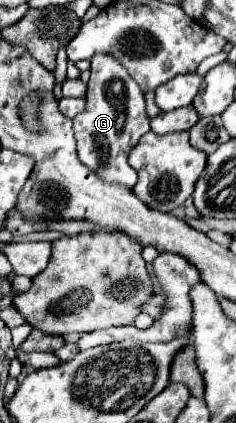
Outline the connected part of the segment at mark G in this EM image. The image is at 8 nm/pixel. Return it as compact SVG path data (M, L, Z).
M98 53L90 59L86 109L72 121L78 143L78 159L96 171L102 179L132 187L138 177L136 171L128 165L128 151L132 151L138 139L150 131L150 119L144 111L142 89L112 53Z

